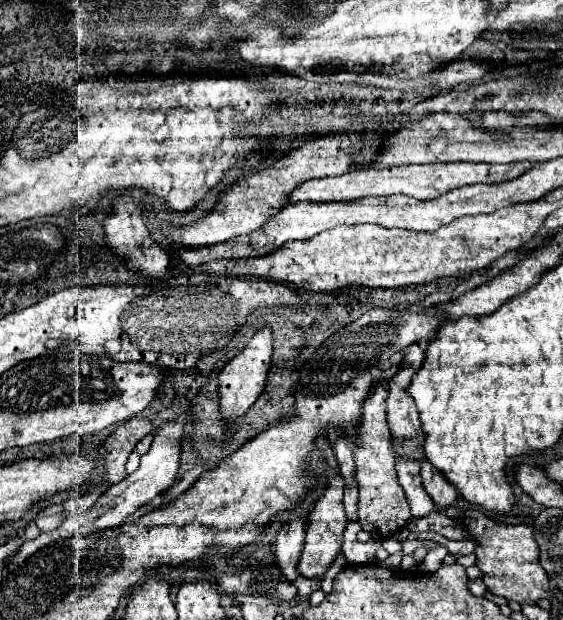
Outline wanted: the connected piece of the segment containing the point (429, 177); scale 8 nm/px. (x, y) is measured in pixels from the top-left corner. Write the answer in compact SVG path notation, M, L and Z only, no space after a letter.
M435 162L435 164L407 164L407 166L391 166L391 168L367 168L359 172L349 172L335 178L319 178L301 184L291 194L291 202L337 202L337 200L357 200L367 196L391 196L391 194L405 194L417 200L433 200L449 190L467 186L467 184L495 184L507 182L523 174L523 164L473 164L473 162Z

